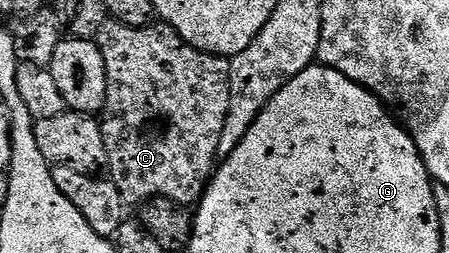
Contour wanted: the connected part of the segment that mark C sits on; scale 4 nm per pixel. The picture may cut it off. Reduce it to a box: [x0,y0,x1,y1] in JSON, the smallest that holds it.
[96,18,230,205]

